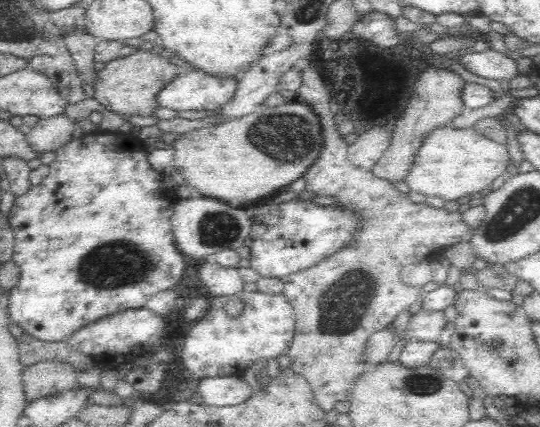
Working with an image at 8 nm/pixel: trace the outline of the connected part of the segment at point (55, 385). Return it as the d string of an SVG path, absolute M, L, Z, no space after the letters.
M41 361L24 367L22 385L29 402L80 386L77 371L71 365L57 361Z

